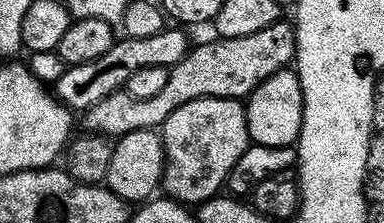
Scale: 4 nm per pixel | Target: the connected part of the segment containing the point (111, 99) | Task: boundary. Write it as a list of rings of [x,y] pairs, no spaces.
[[[280,20],[269,24],[269,28],[261,28],[261,32],[253,32],[249,36],[233,36],[232,38],[212,37],[212,42],[192,45],[175,66],[169,69],[169,80],[165,80],[161,92],[148,98],[138,98],[126,88],[105,96],[105,100],[97,100],[93,108],[82,111],[82,129],[92,134],[106,134],[118,140],[124,134],[138,130],[155,130],[169,120],[172,112],[177,112],[181,104],[189,104],[189,100],[202,98],[237,98],[246,99],[269,76],[288,69],[295,61],[297,36],[295,27],[290,21]]]

